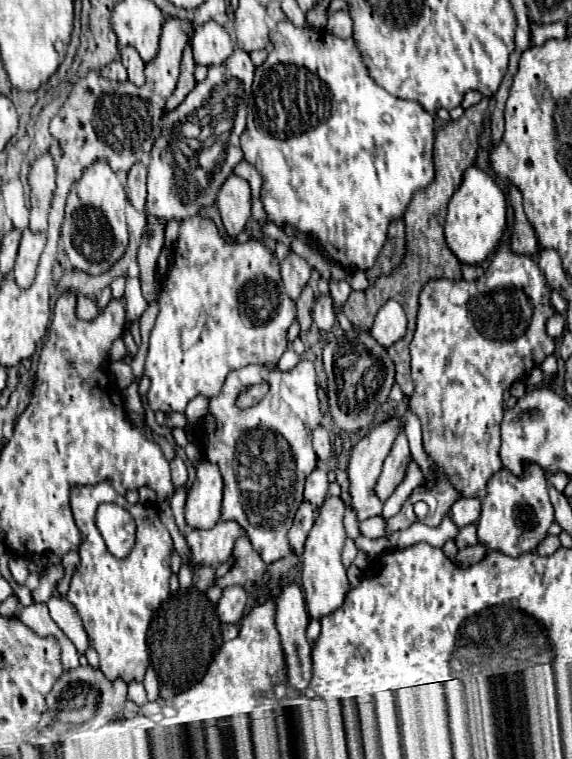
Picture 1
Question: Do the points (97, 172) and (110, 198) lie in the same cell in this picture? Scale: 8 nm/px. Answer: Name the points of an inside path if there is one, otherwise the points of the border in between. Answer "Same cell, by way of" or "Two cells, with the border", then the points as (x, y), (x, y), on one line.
Same cell, by way of (102, 185)

